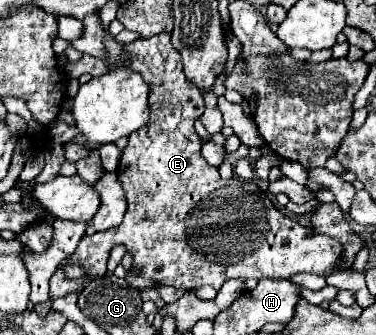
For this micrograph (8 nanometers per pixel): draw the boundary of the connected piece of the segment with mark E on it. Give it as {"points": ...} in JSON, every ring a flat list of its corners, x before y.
{"points":[[105,29,103,45,107,51,105,63,109,71,115,71,119,67,133,69,149,85,151,115,145,127,129,135,129,143,121,151,117,177,127,197,127,213,123,217,123,223,115,229,85,235,79,241,79,247,65,261,65,265,79,265,81,269,85,269,85,275,69,279,65,275,65,265,57,267,57,271,51,277,51,299,65,297,73,291,79,291,87,281,103,278,107,271,109,251,113,245,119,243,125,245,127,251,133,255,133,269,139,269,139,273,145,279,151,279,157,285,171,285,183,291,195,291,205,285,211,285,219,291,227,279,233,278,259,281,263,278,293,277,297,273,329,275,341,267,341,241,325,233,315,233,311,227,303,227,285,213,281,213,267,197,267,193,259,189,257,181,217,179,217,169,201,157,201,141,193,129,193,121,205,111,203,97,193,83,187,83,183,63,179,61,179,53,171,45,171,37,167,33,159,33,151,39,135,39,133,43,117,43,115,37]]}

